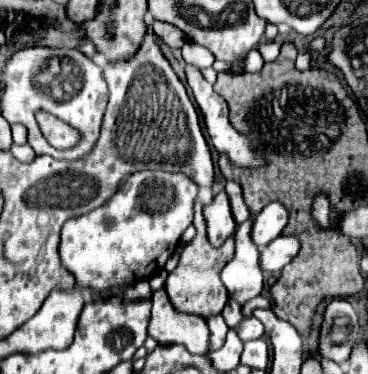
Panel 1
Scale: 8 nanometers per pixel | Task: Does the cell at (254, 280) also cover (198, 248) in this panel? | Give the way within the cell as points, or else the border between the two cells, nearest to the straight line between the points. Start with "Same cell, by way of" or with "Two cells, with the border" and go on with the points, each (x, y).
Two cells, with the border (229, 297), (229, 292), (221, 281), (221, 271), (233, 258), (233, 253), (235, 252), (233, 237)

